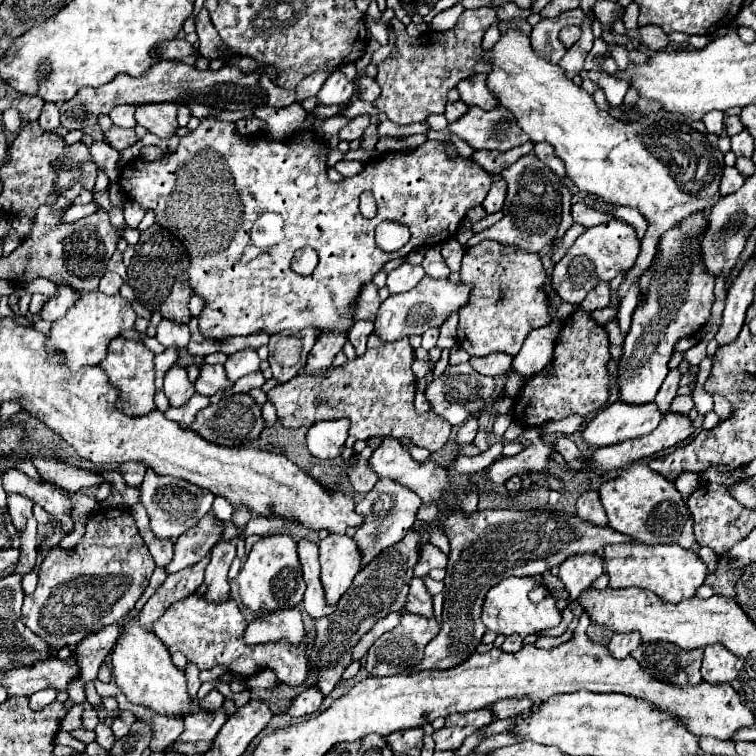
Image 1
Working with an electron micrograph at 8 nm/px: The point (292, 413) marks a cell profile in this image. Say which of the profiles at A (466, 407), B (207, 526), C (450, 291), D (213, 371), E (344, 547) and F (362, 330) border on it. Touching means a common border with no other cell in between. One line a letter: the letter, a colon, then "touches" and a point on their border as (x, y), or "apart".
A: touches (442, 417)
B: apart
C: touches (387, 340)
D: apart
E: apart
F: touches (366, 344)

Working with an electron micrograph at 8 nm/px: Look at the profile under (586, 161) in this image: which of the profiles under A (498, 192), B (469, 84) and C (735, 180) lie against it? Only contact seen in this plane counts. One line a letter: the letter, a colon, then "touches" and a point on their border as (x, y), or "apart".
A: apart
B: touches (490, 90)
C: touches (719, 182)

